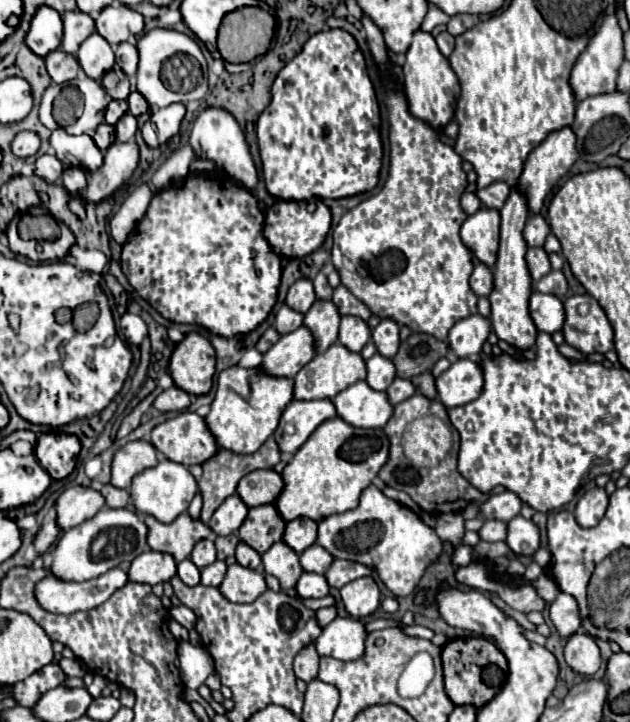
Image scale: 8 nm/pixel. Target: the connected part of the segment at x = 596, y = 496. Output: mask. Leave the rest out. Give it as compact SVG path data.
M602 487L586 491L576 505L576 521L582 527L594 527L608 509L608 493Z

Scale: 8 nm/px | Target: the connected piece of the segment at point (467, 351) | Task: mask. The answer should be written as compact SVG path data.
M476 313L466 319L460 319L448 335L448 345L456 357L476 357L482 353L482 345L492 333L492 323L488 317Z

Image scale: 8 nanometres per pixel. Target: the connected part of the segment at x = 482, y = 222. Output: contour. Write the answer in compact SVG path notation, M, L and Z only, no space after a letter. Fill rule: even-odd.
M478 209L464 221L460 235L482 263L494 267L500 241L500 213L496 209Z

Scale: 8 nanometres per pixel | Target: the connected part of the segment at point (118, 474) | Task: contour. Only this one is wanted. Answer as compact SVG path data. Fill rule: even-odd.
M128 441L116 455L112 463L112 485L118 489L128 489L132 479L158 465L158 451L148 441Z

